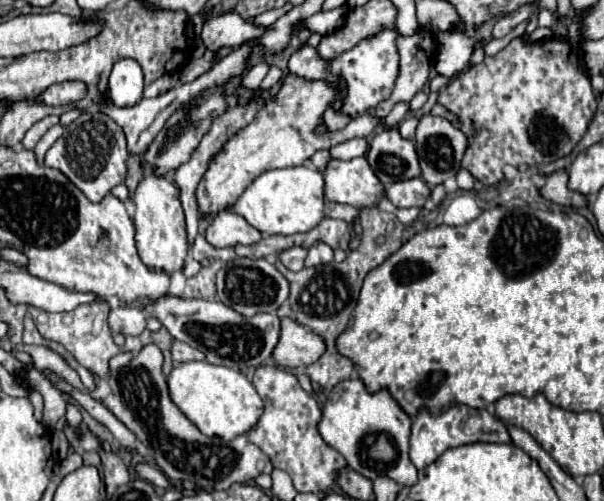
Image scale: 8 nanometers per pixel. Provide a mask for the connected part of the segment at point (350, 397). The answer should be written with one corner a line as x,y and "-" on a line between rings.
359,379
343,381
327,391
327,403
323,407
323,419
319,423
319,433
323,441
339,451
347,465
367,479
385,475
399,485
415,485
417,469
409,461
409,435
411,419
397,405
397,401
383,389
377,393
367,393

